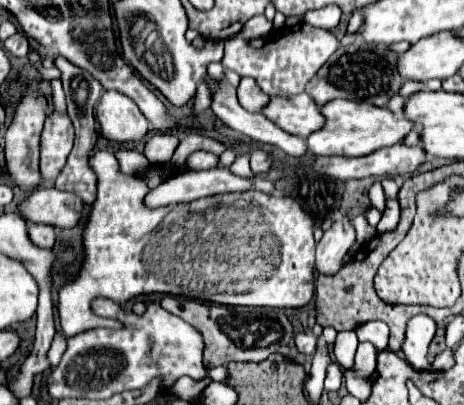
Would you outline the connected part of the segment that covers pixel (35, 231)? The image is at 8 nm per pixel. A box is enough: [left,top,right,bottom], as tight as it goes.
[27,223,55,249]

